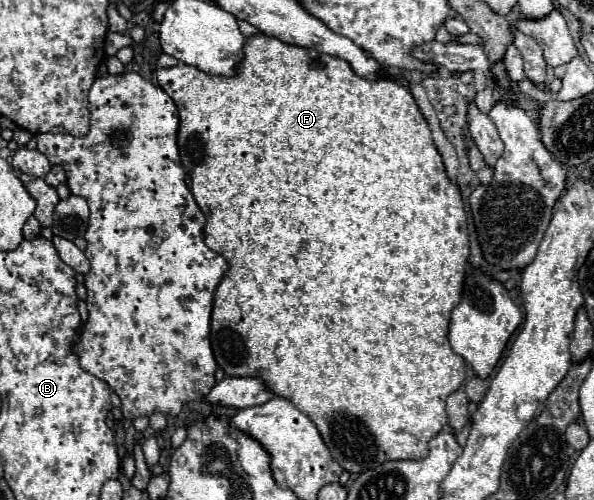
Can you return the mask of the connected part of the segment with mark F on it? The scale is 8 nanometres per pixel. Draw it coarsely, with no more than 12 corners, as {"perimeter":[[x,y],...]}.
{"perimeter":[[155,71],[211,349],[349,473],[427,457],[469,239],[411,91]]}

